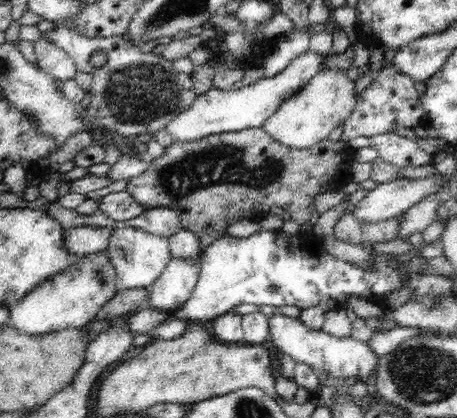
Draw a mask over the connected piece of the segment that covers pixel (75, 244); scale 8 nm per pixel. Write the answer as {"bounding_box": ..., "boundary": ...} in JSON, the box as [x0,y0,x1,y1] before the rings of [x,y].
{"bounding_box":[63,226,114,256],"boundary":[[[79,226],[63,230],[64,246],[70,254],[78,256],[106,251],[114,229],[108,226]]]}

